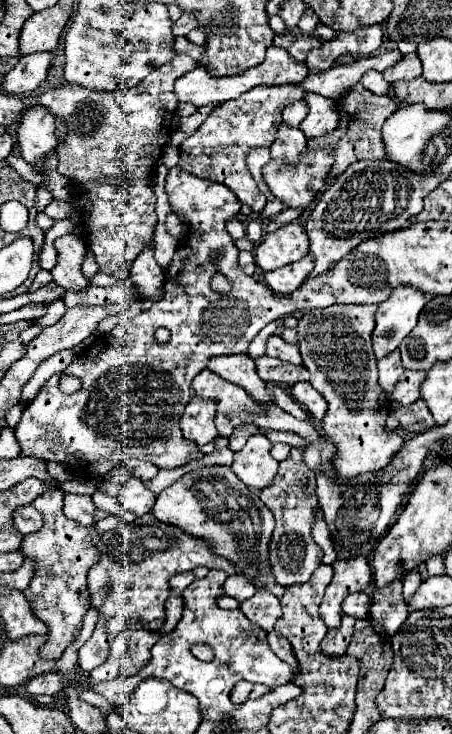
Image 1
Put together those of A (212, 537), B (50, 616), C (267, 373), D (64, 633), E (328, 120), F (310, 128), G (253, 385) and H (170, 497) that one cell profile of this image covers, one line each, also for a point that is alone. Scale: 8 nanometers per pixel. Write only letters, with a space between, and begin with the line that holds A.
A H
B D
C
E F
G

